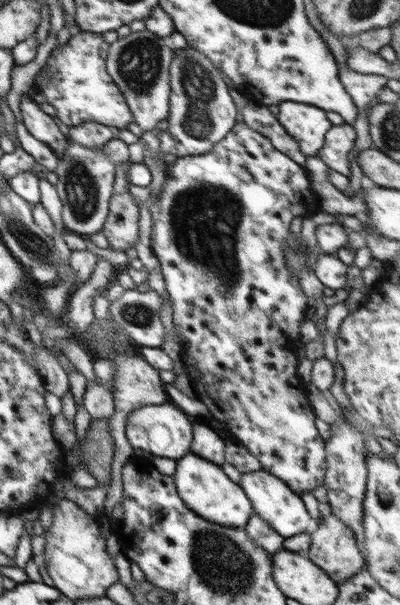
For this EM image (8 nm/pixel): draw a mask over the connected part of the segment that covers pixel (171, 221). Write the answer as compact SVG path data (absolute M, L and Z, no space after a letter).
M236 123L224 139L214 144L208 153L200 155L187 155L179 157L169 165L166 179L161 187L158 198L150 206L153 226L151 232L151 249L161 263L161 272L165 279L166 291L169 301L173 306L173 323L183 337L183 363L186 368L194 373L194 377L200 377L208 392L208 397L225 414L224 423L228 431L237 439L261 463L262 470L279 477L296 495L304 495L312 492L316 487L323 485L327 461L325 440L320 437L316 427L315 411L309 402L306 388L308 385L298 375L299 359L295 354L296 349L302 345L300 340L300 324L306 320L309 309L309 299L304 293L299 279L287 268L284 250L287 246L287 236L290 232L290 223L294 217L306 217L319 211L319 199L312 192L311 184L305 169L292 161L284 152L278 151L273 143L264 134L246 126L244 123Z

